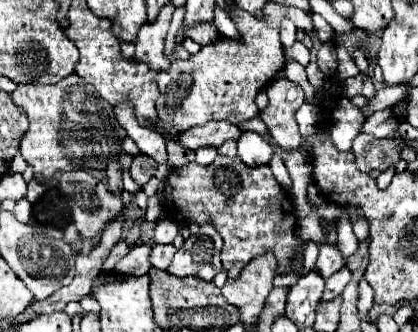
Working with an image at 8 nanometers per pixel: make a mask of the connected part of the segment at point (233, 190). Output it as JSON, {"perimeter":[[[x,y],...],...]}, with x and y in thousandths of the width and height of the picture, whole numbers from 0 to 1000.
{"perimeter":[[[519,470],[519,482],[500,500],[476,500],[471,488],[457,488],[443,506],[423,506],[404,524],[395,548],[395,572],[390,572],[390,620],[395,620],[395,645],[428,675],[476,675],[481,681],[481,675],[505,669],[514,681],[514,693],[533,717],[533,771],[529,771],[533,813],[543,819],[543,837],[557,837],[557,843],[577,831],[577,813],[600,783],[639,759],[658,765],[663,777],[658,825],[691,825],[701,819],[701,783],[711,777],[711,765],[730,753],[730,729],[706,699],[711,651],[706,651],[701,608],[687,590],[687,578],[663,554],[644,500],[600,506],[581,494],[577,476],[553,482],[538,470]]]}

